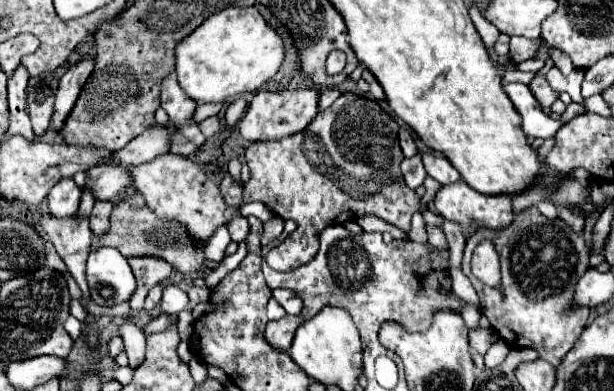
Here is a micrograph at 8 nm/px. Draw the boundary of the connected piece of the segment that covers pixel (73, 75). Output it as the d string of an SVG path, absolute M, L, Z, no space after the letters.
M85 55L75 65L71 65L67 69L67 73L61 77L59 91L55 95L55 113L53 113L49 129L53 129L53 131L61 129L63 121L67 119L69 111L73 109L73 105L81 93L81 87L85 85L87 77L91 75L91 69L95 69L95 57Z

